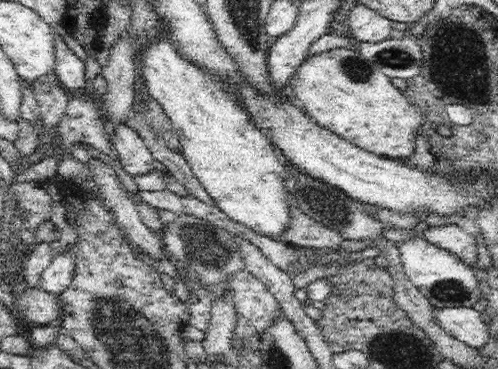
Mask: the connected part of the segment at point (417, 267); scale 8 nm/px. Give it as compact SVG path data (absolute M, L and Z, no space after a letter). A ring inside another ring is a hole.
M420 233L398 247L406 276L435 307L473 307L478 300L482 300L475 267L467 265L458 255L428 242Z

